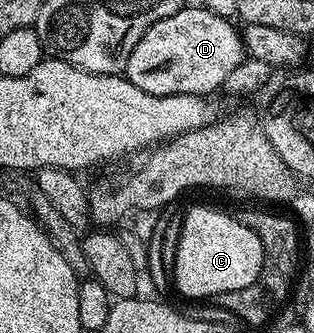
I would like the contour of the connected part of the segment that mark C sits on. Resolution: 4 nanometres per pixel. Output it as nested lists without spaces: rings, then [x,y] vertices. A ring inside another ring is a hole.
[[[194,207],[185,212],[182,221],[172,283],[178,286],[180,294],[190,299],[209,300],[218,293],[257,284],[262,277],[263,261],[260,237],[237,217],[225,215],[214,207]]]

